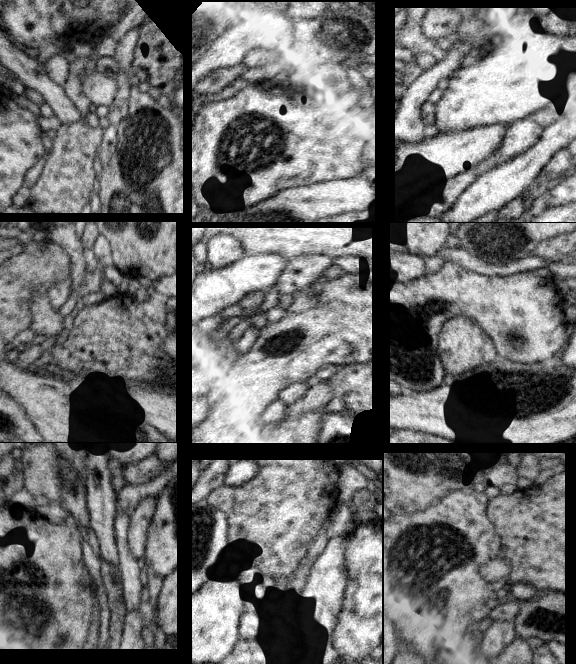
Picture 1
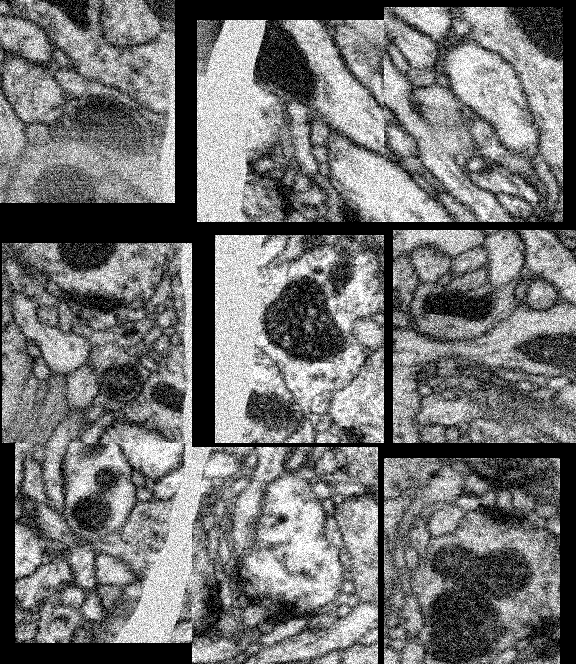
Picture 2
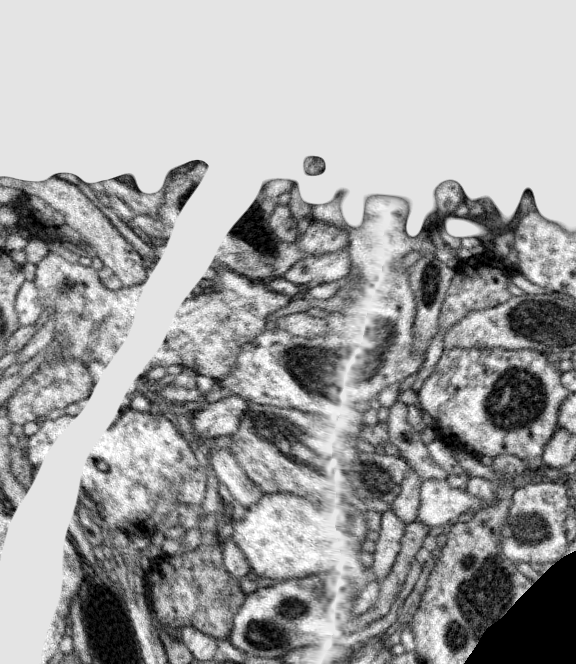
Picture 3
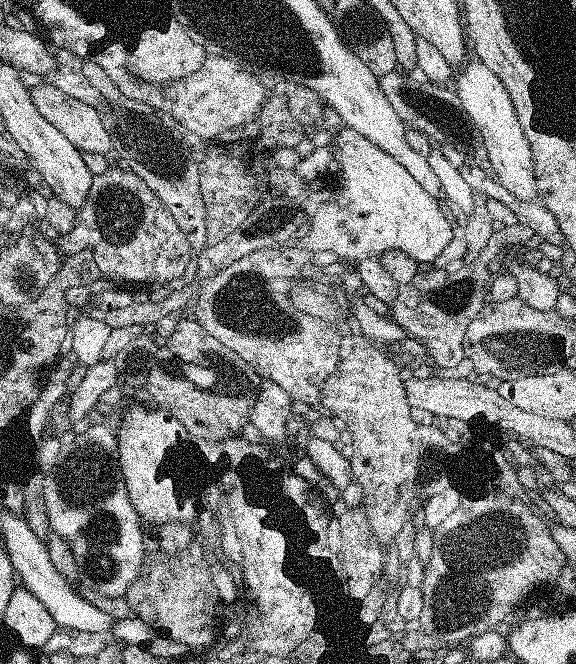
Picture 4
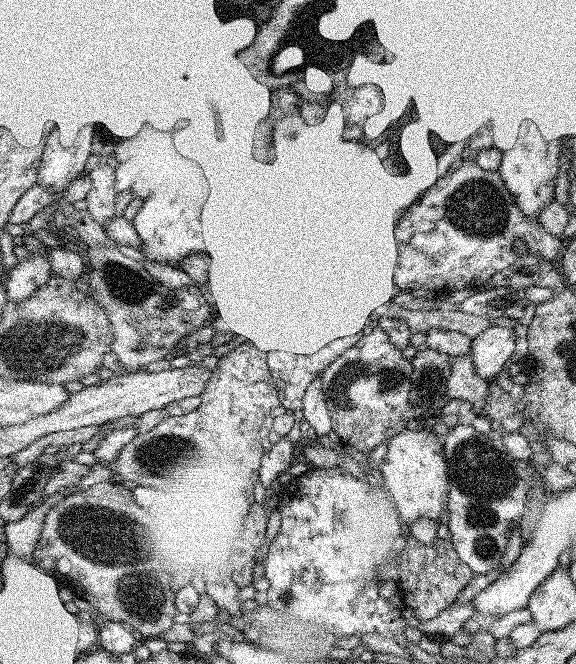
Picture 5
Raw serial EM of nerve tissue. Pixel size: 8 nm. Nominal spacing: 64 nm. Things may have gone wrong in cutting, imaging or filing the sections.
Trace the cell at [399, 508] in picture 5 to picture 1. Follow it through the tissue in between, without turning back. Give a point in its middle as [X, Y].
[204, 624]

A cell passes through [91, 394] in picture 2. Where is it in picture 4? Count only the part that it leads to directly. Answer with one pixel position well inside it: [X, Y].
[118, 338]

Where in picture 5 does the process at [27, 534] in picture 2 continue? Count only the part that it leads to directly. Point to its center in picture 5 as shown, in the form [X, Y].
[556, 606]

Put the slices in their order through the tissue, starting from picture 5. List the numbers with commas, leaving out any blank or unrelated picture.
5, 4, 3, 2, 1

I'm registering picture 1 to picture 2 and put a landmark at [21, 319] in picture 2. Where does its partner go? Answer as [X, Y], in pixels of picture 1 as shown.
[228, 38]

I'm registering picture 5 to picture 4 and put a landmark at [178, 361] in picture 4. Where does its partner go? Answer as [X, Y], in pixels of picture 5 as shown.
[381, 378]

